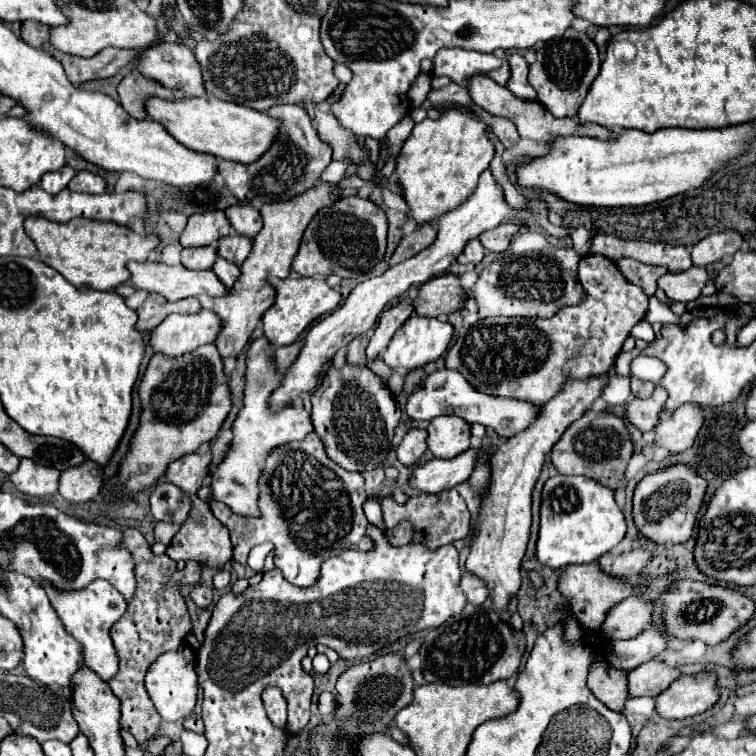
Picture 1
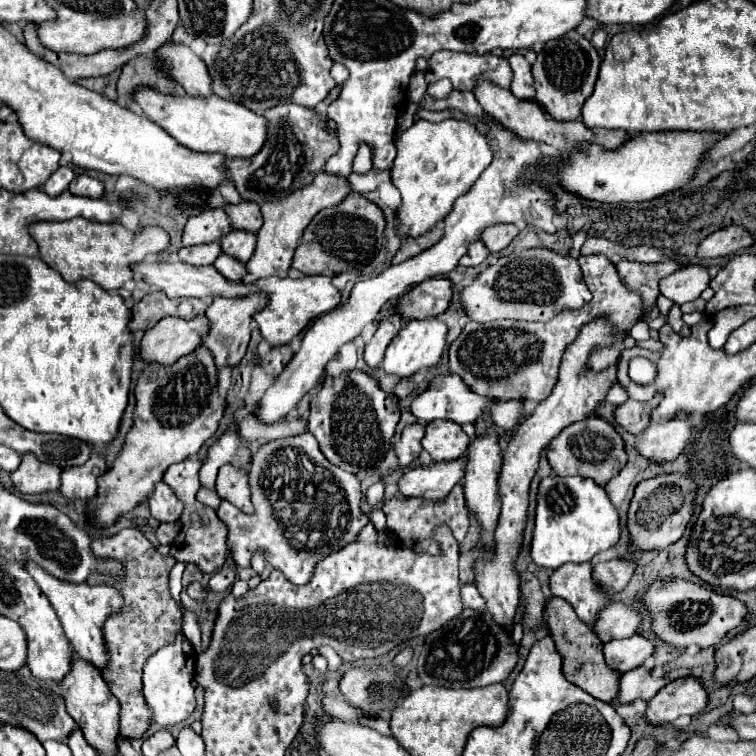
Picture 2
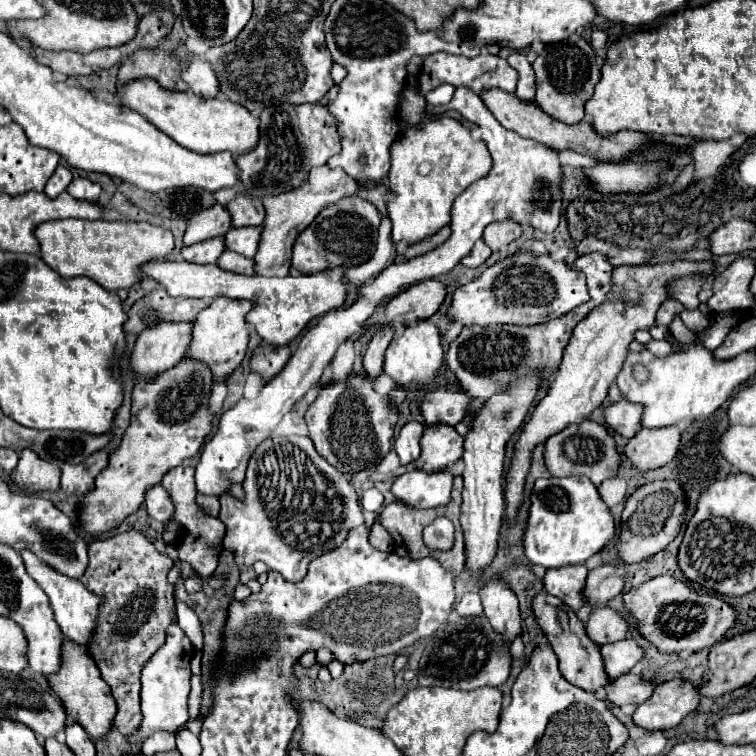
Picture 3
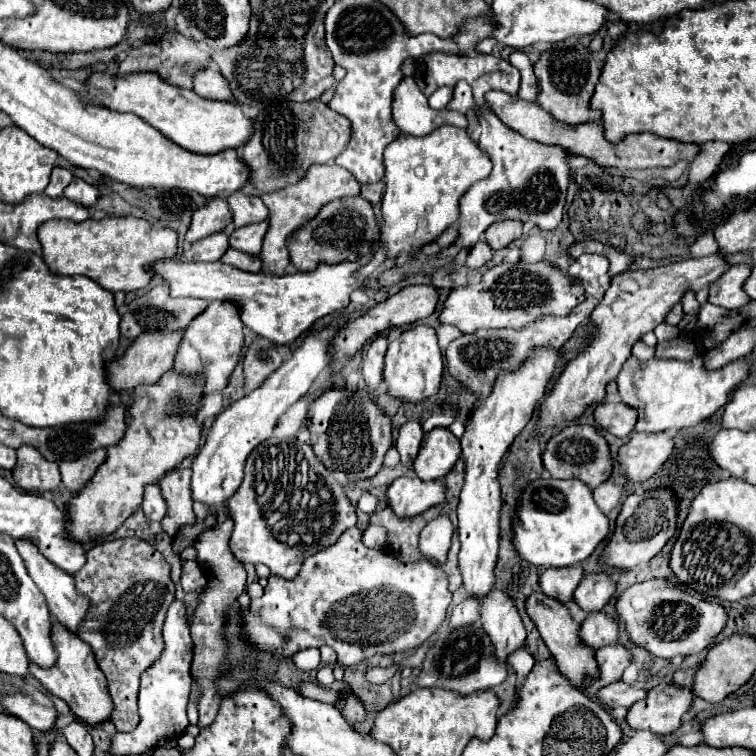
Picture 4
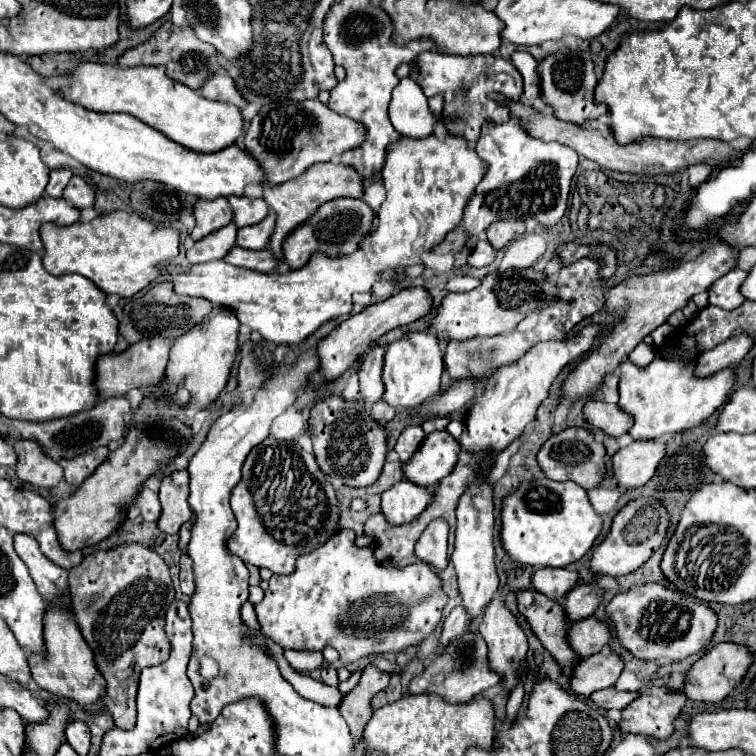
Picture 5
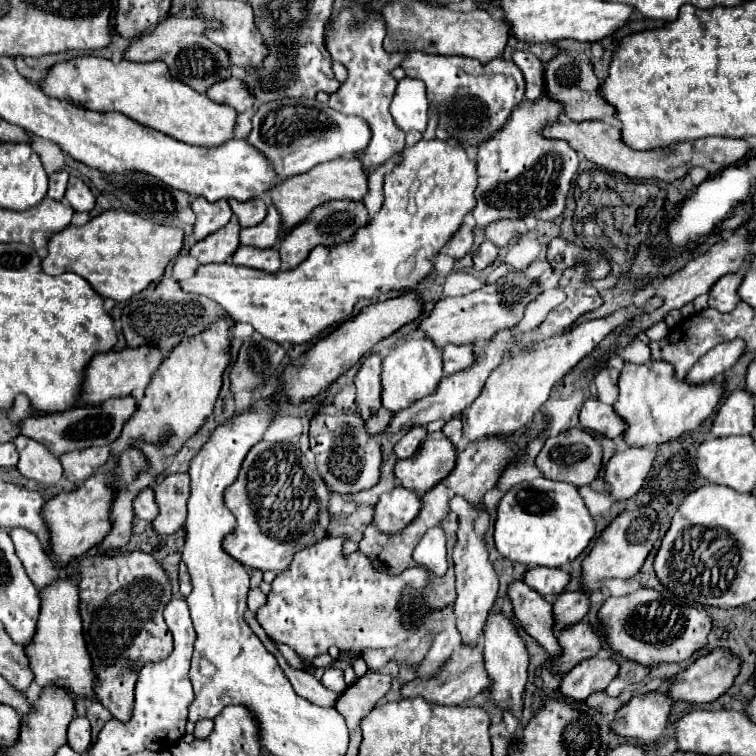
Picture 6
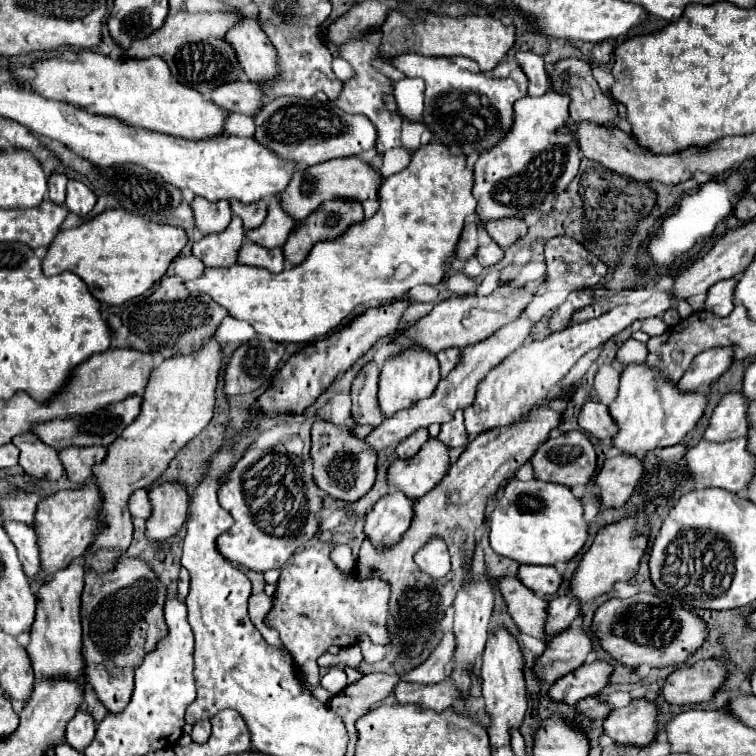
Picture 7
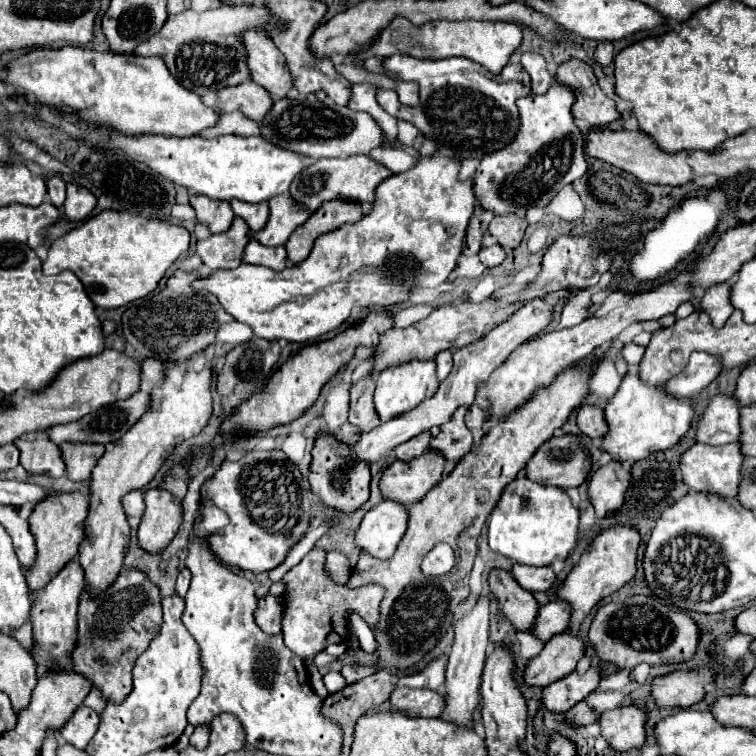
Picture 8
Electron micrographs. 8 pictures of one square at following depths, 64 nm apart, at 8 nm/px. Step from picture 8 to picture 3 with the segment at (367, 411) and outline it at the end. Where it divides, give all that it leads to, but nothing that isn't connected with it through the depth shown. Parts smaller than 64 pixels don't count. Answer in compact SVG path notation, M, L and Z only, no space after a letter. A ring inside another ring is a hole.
M384 324L378 328L374 338L368 342L366 352L364 352L364 368L368 378L378 378L382 374L382 364L384 364L384 352L394 338L394 324Z

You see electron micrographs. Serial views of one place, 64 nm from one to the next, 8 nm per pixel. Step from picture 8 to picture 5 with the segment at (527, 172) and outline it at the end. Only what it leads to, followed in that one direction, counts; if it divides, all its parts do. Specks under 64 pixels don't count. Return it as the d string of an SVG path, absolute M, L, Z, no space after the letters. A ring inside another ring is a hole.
M512 116L504 124L484 124L476 152L488 162L488 172L464 208L462 222L466 234L478 236L498 220L536 218L546 228L558 224L566 210L570 182L578 166L578 154L572 148L528 136L520 120Z

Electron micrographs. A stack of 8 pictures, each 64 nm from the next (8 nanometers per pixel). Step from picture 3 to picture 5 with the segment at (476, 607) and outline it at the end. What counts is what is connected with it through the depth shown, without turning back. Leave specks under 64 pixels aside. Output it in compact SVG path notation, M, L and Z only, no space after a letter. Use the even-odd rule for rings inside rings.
M458 604L450 614L448 618L444 620L444 626L442 626L442 638L440 638L440 648L444 648L444 644L448 644L448 640L454 640L456 636L460 636L462 632L468 630L468 624L472 622L470 614L466 612L466 608L462 604Z

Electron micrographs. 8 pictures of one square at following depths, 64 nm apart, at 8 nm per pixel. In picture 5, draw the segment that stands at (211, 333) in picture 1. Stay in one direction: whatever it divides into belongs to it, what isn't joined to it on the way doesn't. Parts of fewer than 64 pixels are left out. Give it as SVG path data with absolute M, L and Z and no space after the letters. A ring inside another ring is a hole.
M150 336L134 346L128 346L120 354L108 354L102 356L100 362L96 364L96 384L100 384L100 398L110 398L110 396L126 396L132 388L140 386L156 386L164 378L166 364L168 364L168 354L172 348L172 338L164 336Z

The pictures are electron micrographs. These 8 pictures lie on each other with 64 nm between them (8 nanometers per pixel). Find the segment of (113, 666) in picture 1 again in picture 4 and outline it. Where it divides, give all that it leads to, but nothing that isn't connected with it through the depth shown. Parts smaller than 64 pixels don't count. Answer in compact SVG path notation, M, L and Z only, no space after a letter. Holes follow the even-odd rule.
M16 542L16 548L18 548L18 554L22 556L24 564L26 564L26 570L30 574L30 578L36 582L36 586L42 590L42 594L46 596L46 602L48 602L48 608L54 616L54 620L62 626L66 626L66 630L70 630L72 634L78 634L80 630L80 624L88 612L88 606L90 606L90 600L80 594L76 590L76 582L74 582L74 576L68 576L66 572L60 572L60 568L56 568L52 562L44 560L44 556L40 556L40 552L36 552L36 546L34 544L28 544L28 542Z

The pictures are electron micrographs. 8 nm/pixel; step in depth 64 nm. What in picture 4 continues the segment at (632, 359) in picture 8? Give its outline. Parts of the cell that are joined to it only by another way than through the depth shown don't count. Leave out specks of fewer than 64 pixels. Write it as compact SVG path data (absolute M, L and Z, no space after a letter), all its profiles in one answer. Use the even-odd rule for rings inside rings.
M636 342L634 344L634 348L632 348L632 354L636 356L636 358L640 358L640 360L650 360L652 356L654 356L654 348L650 348L650 346L646 346L644 342Z

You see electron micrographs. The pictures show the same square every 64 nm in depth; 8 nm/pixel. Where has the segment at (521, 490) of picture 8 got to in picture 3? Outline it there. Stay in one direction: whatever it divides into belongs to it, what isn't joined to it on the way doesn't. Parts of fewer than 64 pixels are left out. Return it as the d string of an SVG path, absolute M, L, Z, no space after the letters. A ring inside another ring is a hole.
M584 476L538 478L530 506L528 528L524 534L526 558L544 568L584 564L616 536L614 516L602 502L598 488Z

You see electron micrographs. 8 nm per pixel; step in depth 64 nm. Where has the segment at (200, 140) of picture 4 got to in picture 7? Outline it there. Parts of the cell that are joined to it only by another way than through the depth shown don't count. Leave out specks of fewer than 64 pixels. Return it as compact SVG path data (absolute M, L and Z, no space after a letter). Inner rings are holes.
M66 50L62 56L36 62L32 68L36 70L36 78L30 86L44 98L62 100L94 114L116 116L130 126L140 126L186 140L210 140L222 136L224 132L224 122L228 116L226 110L206 100L194 88L180 84L170 74L168 64L158 56L148 60L132 60L128 56L112 60L110 56L102 56L92 50Z

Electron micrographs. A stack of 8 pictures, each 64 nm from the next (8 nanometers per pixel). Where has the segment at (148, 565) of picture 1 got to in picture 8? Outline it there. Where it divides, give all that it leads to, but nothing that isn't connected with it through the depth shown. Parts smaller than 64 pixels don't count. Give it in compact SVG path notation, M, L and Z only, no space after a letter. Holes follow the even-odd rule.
M122 568L120 576L102 594L80 596L78 644L74 648L74 672L88 678L106 702L120 704L132 692L132 668L162 626L162 594L138 568Z

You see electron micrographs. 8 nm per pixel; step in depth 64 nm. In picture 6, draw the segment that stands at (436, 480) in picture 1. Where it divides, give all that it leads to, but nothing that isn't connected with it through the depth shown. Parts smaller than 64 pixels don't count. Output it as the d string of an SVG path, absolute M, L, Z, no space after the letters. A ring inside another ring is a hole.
M396 486L394 490L380 496L376 504L374 522L382 532L398 532L418 516L420 506L422 494L404 486Z

